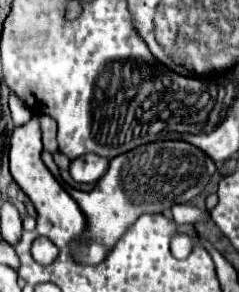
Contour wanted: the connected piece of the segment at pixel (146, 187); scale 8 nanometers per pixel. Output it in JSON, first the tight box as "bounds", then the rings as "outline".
{"bounds":[43,142,217,264],"outline":[[[151,142],[113,158],[109,170],[97,182],[97,186],[85,192],[71,188],[60,179],[59,168],[54,163],[52,154],[43,152],[43,162],[53,176],[64,184],[65,190],[85,214],[85,234],[69,244],[73,258],[77,258],[81,264],[101,264],[115,242],[125,234],[125,230],[129,230],[129,226],[133,226],[141,214],[163,212],[175,204],[187,204],[191,198],[205,190],[209,178],[217,170],[215,162],[205,152],[187,142]]]}

